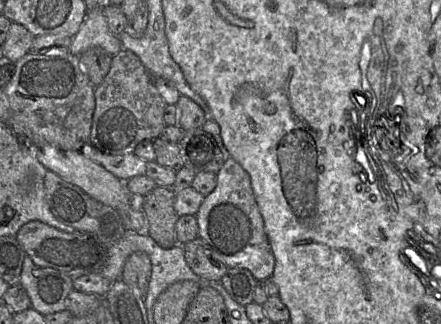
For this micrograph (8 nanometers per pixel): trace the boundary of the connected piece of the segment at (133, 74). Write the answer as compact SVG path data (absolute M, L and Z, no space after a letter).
M122 49L112 58L108 74L101 84L94 87L95 109L88 142L90 153L128 154L141 141L160 137L166 126L163 113L167 104L153 82L151 74L134 53Z

